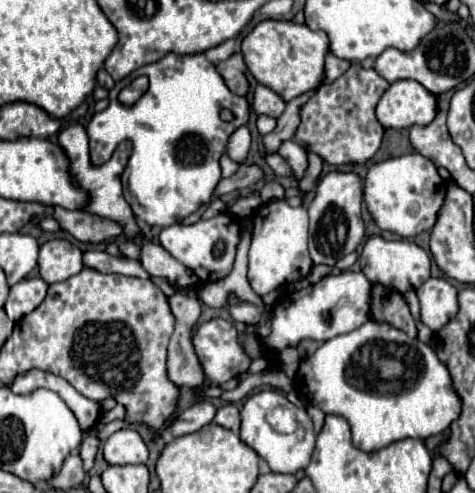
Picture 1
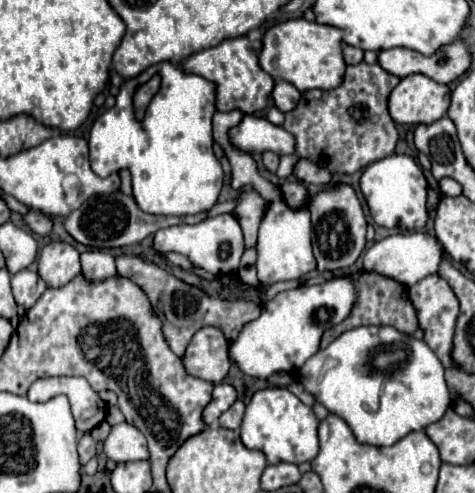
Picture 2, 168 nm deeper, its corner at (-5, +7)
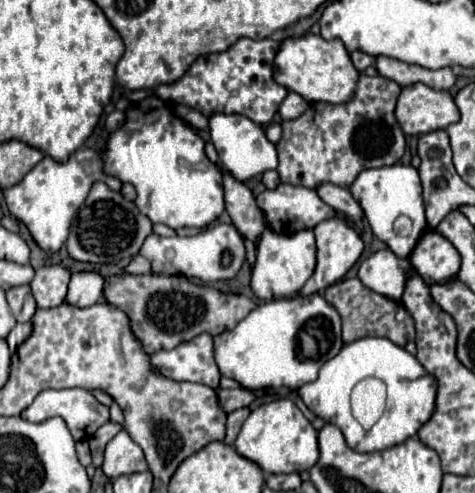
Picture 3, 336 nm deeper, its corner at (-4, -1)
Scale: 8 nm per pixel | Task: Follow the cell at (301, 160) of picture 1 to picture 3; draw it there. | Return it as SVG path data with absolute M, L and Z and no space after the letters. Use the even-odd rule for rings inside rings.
M213 112L209 116L209 134L211 134L211 142L219 154L221 170L229 170L237 180L243 182L257 174L277 168L275 144L271 144L265 136L265 130L259 124L251 122L247 116Z

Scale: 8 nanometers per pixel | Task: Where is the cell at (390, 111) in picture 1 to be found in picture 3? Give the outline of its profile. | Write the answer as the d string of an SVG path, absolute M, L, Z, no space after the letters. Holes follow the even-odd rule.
M411 84L401 90L395 116L405 134L419 136L455 124L459 110L449 92L439 92L425 84Z

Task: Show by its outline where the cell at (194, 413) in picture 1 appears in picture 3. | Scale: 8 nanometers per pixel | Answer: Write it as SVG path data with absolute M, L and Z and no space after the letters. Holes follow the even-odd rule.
M219 388L219 390L217 390L217 396L219 396L221 408L223 408L227 414L233 412L233 410L251 406L251 402L257 398L257 396L255 396L251 390L247 390L247 388L231 388L231 390Z

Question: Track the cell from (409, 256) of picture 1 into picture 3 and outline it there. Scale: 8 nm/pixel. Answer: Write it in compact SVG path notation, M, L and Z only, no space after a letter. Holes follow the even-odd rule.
M383 248L361 262L359 280L373 292L399 300L409 270L413 270L409 258L399 258L389 248Z

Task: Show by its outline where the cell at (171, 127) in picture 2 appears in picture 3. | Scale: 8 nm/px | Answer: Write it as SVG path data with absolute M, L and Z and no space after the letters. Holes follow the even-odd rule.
M147 98L139 102L137 106L133 104L125 112L127 120L125 124L115 130L105 146L103 154L103 166L105 172L119 178L121 182L129 182L137 190L137 208L151 220L151 222L161 222L167 224L169 228L207 228L209 224L217 222L221 212L225 210L223 202L223 176L221 170L207 160L205 156L205 142L195 134L193 126L187 124L183 118L177 118L167 102L159 98Z

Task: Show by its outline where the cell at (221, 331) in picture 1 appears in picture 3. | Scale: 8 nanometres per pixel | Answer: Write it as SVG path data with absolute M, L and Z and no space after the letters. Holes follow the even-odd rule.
M199 334L173 350L159 350L149 356L151 368L171 380L199 382L211 388L219 386L219 368L213 358L213 338Z

